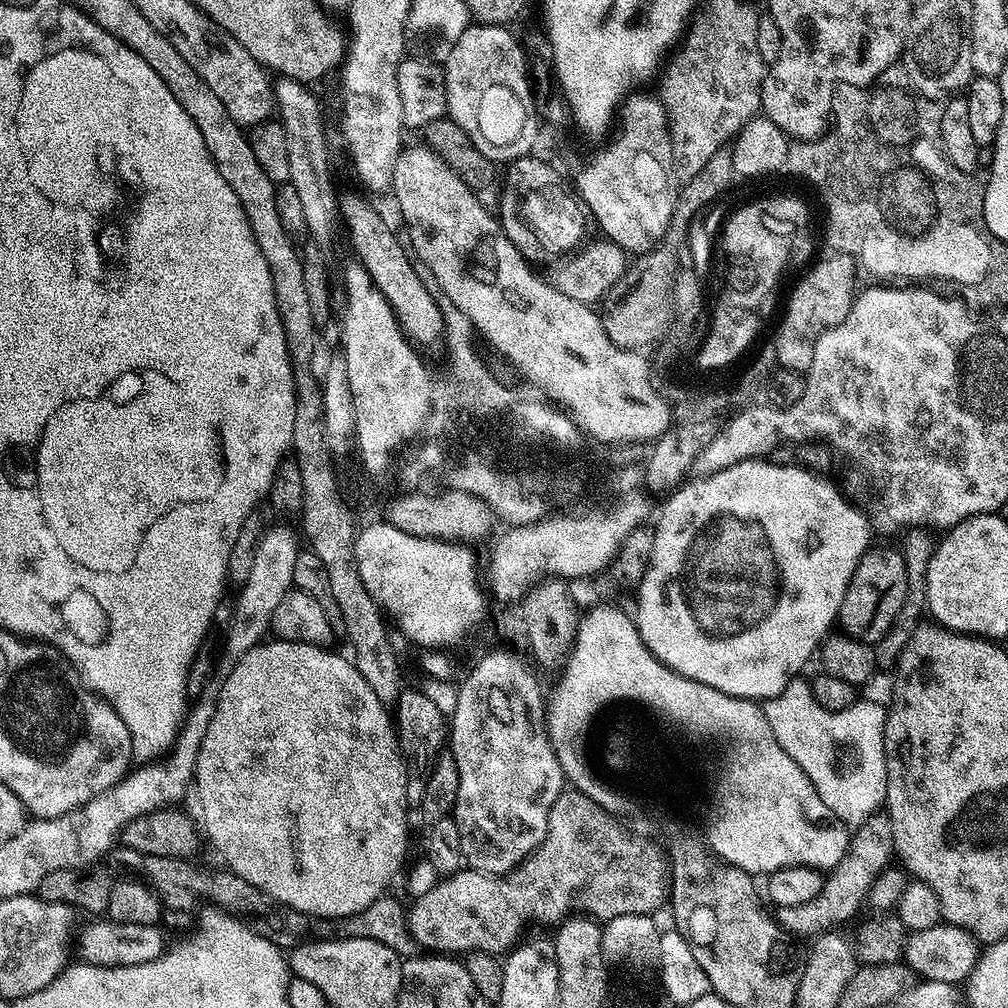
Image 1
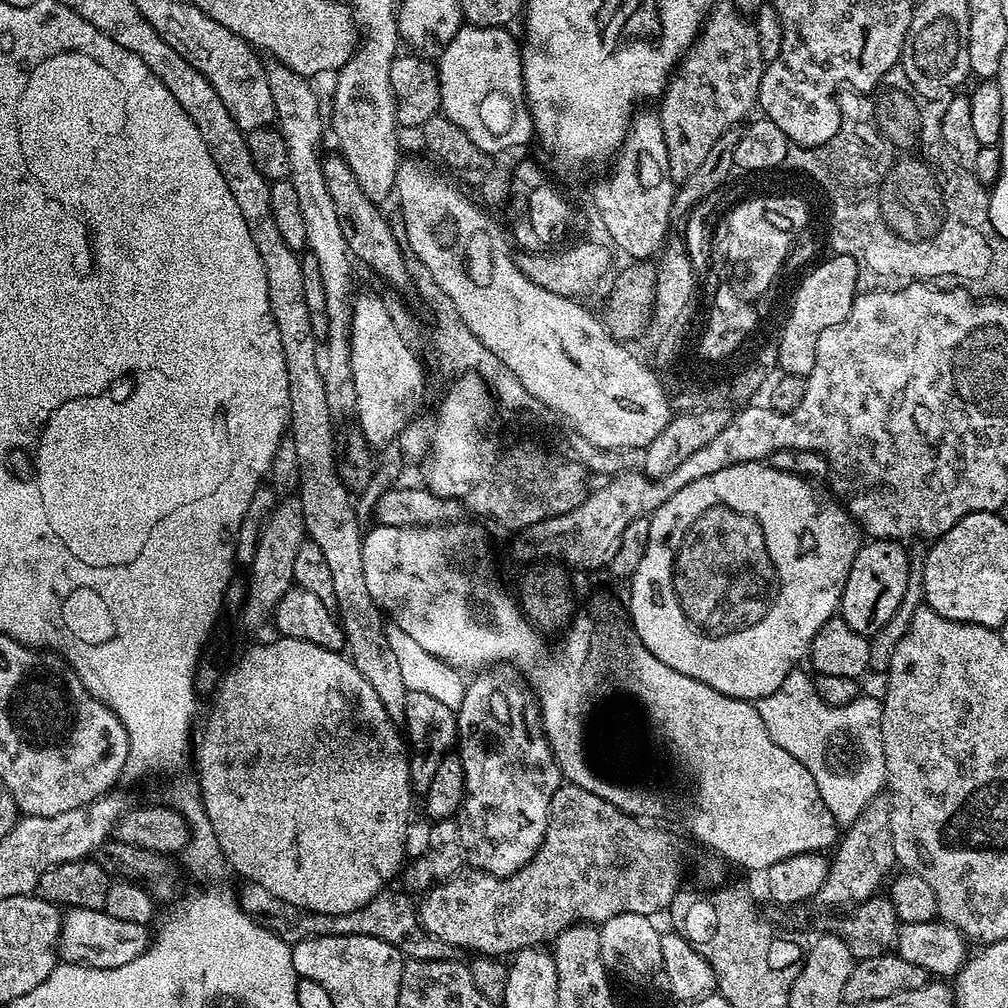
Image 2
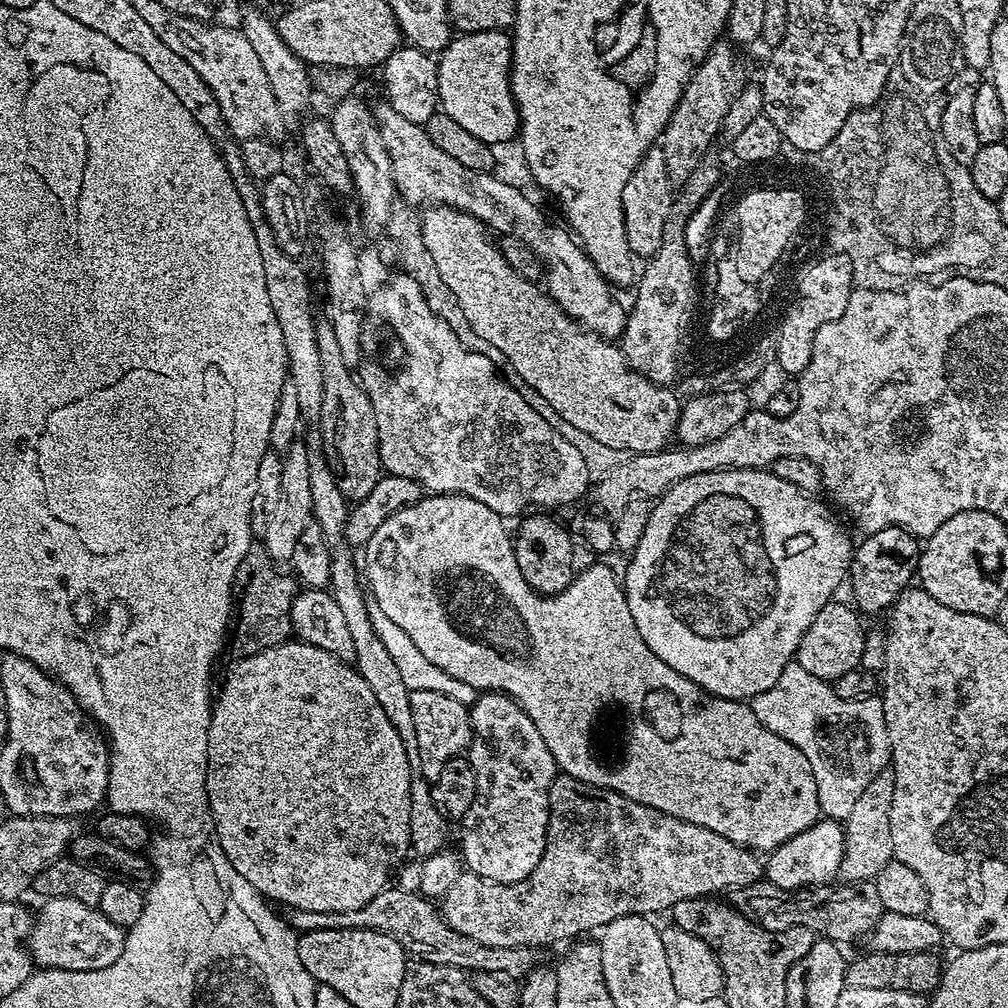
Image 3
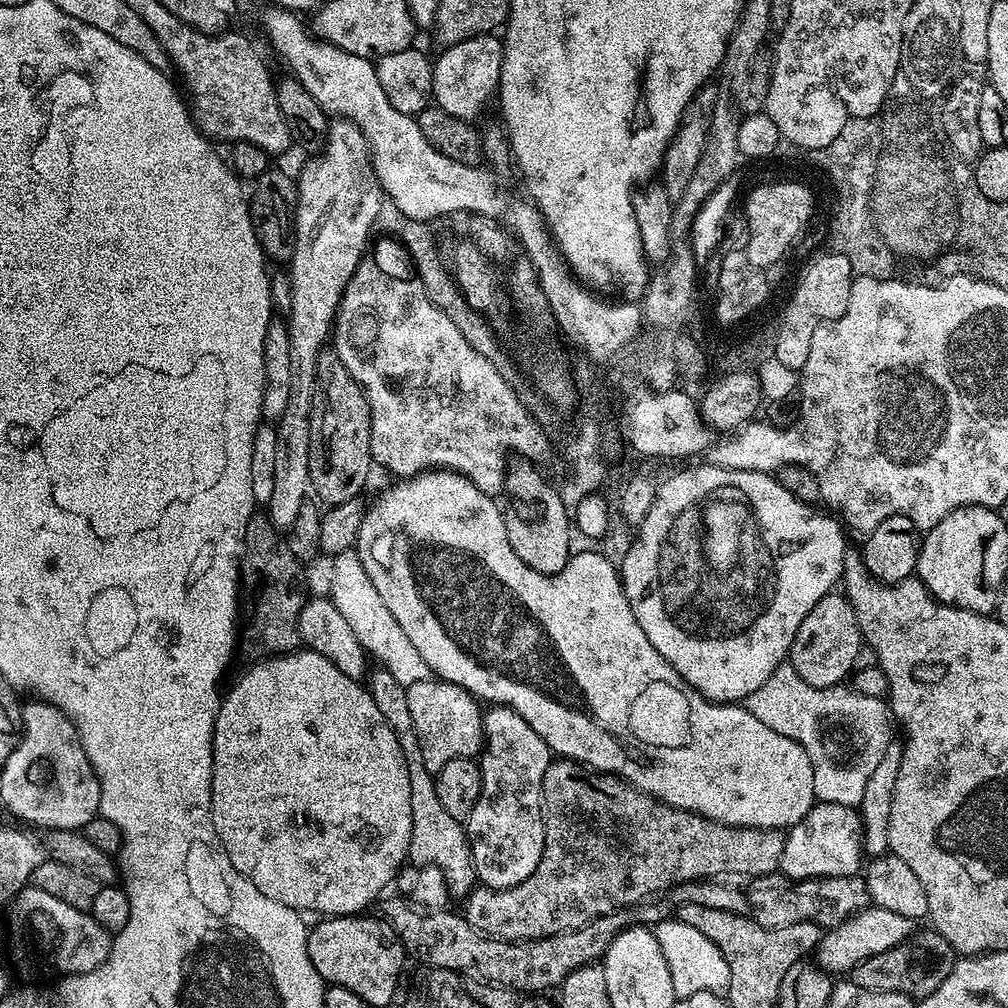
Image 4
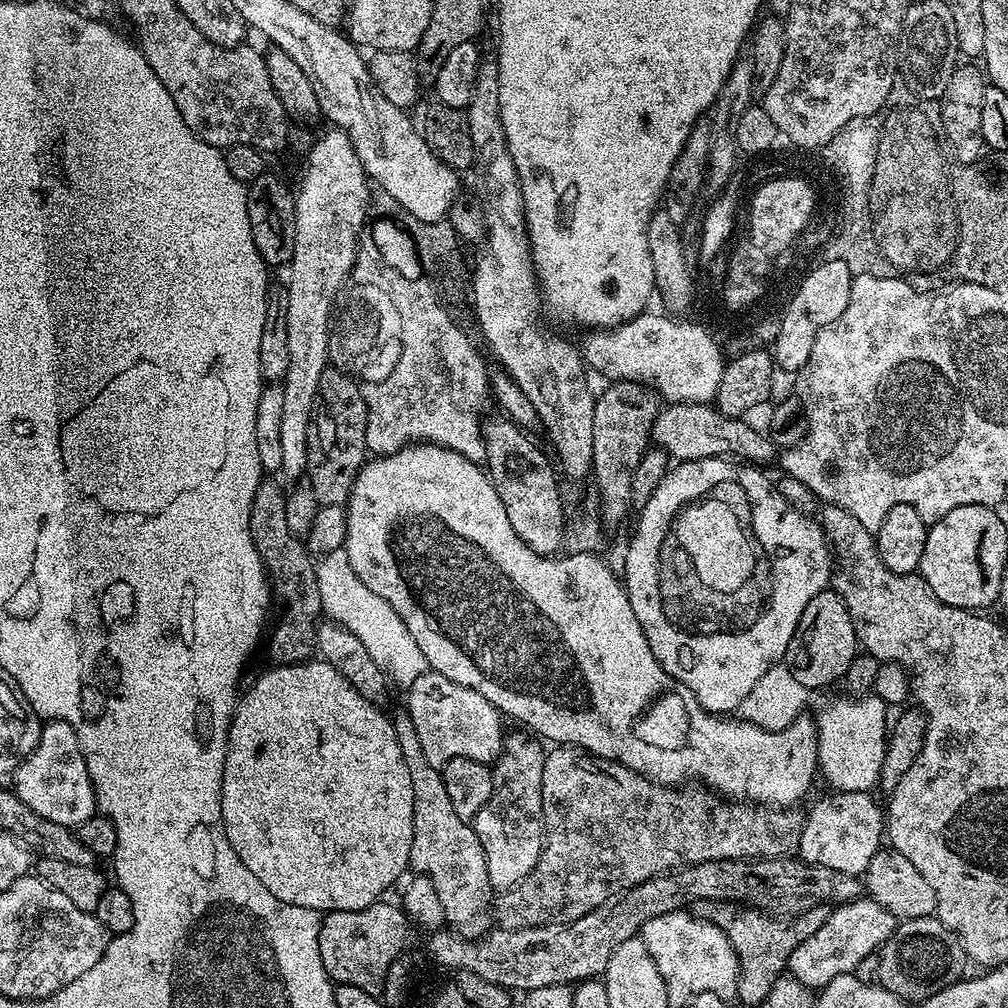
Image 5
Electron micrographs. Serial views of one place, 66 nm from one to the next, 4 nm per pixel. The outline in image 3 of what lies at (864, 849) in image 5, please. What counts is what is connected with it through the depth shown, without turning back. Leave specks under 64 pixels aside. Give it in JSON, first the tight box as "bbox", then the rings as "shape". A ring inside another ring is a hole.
{"bbox":[766,818,845,892],"shape":[[[821,818],[802,834],[796,834],[766,856],[766,878],[774,886],[787,892],[801,888],[815,888],[817,884],[831,884],[840,875],[844,858],[845,825],[839,820]]]}

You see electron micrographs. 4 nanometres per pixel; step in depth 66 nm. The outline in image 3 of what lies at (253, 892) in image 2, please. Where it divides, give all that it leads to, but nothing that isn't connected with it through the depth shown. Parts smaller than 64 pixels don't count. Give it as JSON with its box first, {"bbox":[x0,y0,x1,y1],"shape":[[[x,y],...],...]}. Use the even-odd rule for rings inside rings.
{"bbox":[286,886,537,982],"shape":[[[395,886],[384,888],[366,906],[358,906],[358,910],[345,912],[315,912],[314,910],[287,909],[286,919],[297,933],[310,930],[334,930],[342,928],[365,928],[378,930],[382,934],[390,934],[403,946],[405,953],[416,960],[425,960],[438,966],[454,966],[472,974],[489,972],[504,975],[513,982],[523,981],[524,977],[537,967],[537,953],[530,948],[503,948],[502,946],[482,946],[474,942],[474,938],[466,938],[466,934],[458,934],[438,911],[433,901],[423,897],[419,892],[407,892]]]}

